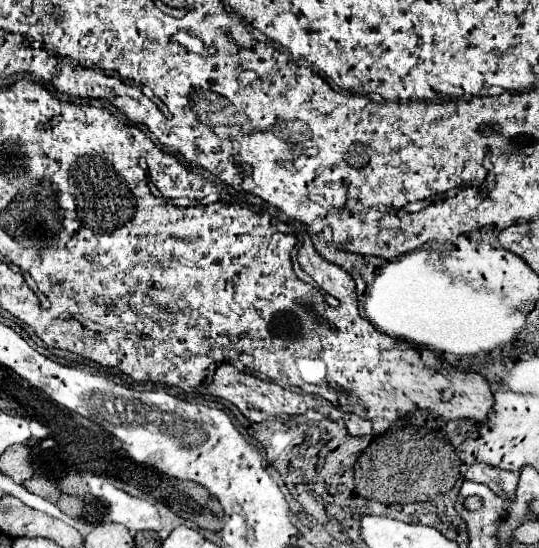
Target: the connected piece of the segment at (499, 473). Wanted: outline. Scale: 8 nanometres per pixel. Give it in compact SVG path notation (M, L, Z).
M471 466L465 472L467 480L475 480L475 482L483 482L485 486L489 486L497 496L505 498L509 504L515 500L515 488L517 488L517 478L519 472L509 472L509 470L501 470L501 468L491 468L491 466Z

